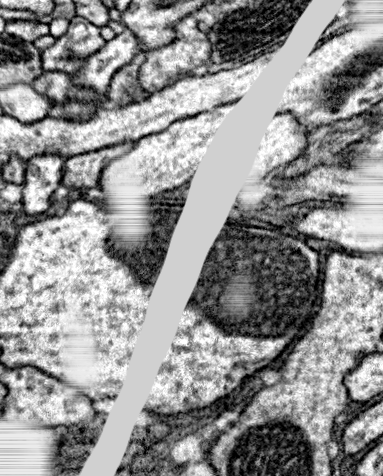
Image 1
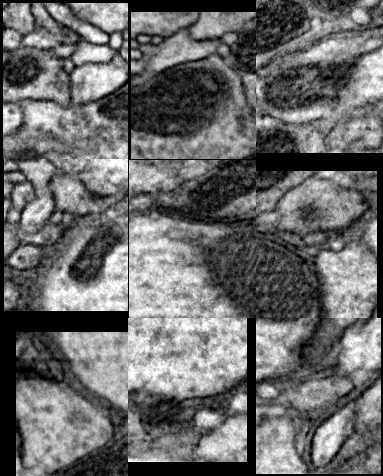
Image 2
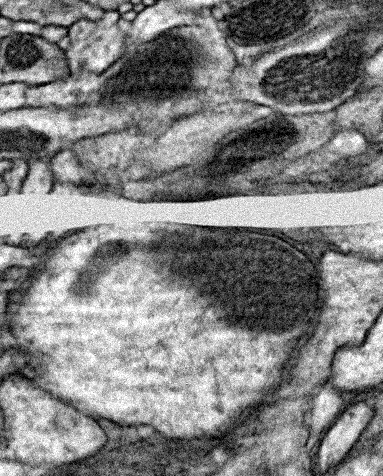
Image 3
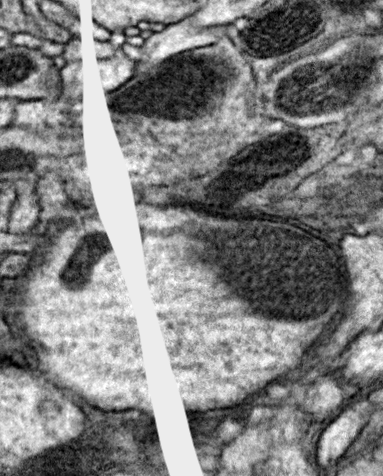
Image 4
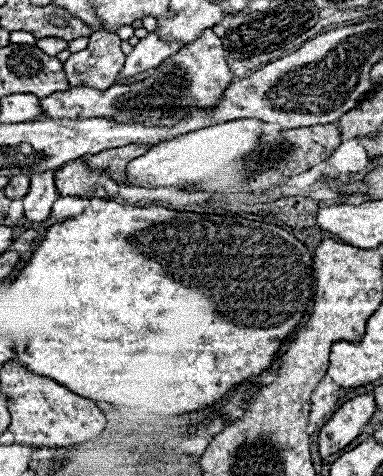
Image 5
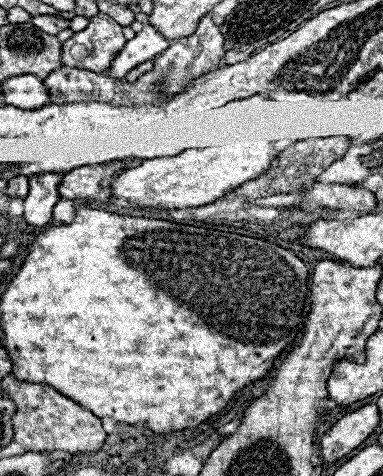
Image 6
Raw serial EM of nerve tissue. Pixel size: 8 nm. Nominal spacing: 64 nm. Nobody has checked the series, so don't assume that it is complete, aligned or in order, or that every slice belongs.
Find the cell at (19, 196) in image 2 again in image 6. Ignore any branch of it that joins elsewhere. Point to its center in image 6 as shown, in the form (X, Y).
(18, 187)

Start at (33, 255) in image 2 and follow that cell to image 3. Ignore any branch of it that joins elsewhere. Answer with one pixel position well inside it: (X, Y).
(11, 281)

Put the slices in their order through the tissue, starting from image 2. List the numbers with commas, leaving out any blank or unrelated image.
2, 4, 3, 5, 6, 1

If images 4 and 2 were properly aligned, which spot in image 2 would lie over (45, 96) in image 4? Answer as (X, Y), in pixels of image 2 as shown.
(57, 97)

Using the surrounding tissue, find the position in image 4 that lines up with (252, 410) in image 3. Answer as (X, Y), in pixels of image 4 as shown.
(262, 384)

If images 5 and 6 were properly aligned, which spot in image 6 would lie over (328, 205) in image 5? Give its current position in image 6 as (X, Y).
(329, 220)

